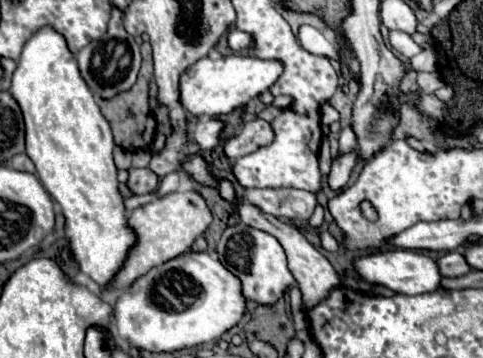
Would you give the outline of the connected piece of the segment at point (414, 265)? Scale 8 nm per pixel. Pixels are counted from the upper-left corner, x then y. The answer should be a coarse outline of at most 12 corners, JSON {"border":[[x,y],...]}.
{"border":[[387,248],[355,262],[361,278],[401,294],[441,288],[439,264]]}

